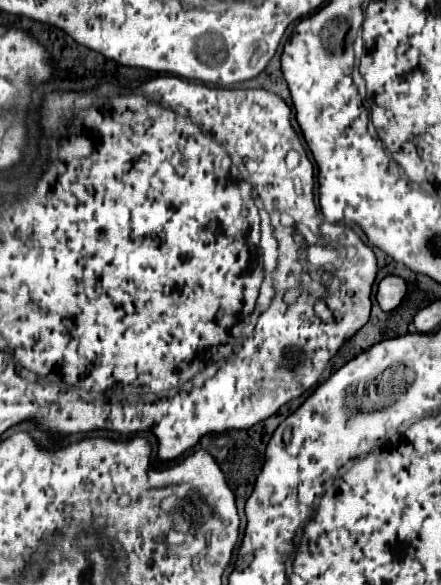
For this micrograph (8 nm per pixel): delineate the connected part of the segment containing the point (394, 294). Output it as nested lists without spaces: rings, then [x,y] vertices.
[[[386,276],[378,284],[376,298],[378,298],[380,308],[384,312],[390,312],[390,310],[394,310],[402,302],[404,294],[406,294],[406,282],[404,282],[404,278],[400,278],[400,276]]]

